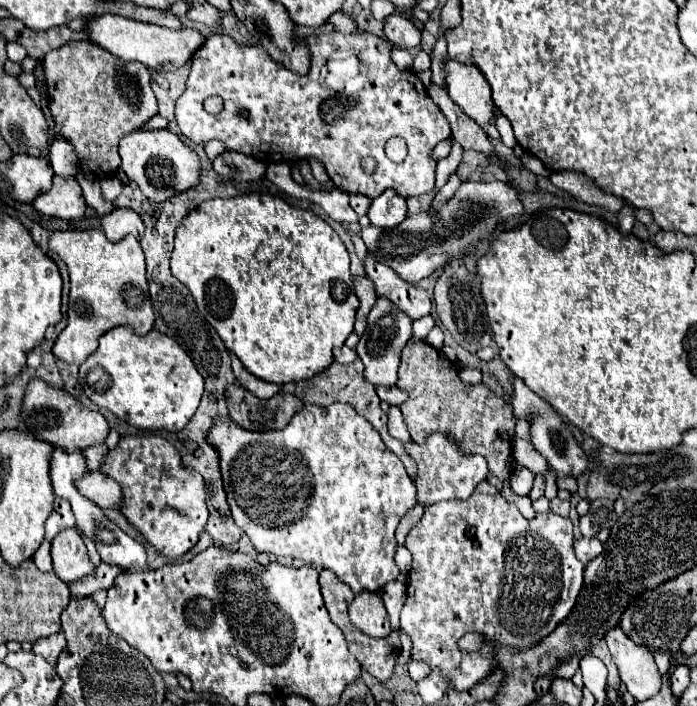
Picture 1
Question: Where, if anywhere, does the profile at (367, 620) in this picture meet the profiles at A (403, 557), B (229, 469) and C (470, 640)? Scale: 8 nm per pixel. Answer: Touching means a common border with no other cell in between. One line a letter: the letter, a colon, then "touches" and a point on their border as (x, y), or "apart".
A: apart
B: touches (368, 590)
C: apart

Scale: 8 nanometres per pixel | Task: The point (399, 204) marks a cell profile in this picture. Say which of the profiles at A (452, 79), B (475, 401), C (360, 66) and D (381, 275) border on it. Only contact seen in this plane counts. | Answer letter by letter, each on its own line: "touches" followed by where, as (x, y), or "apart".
A: apart
B: apart
C: touches (393, 190)
D: apart

